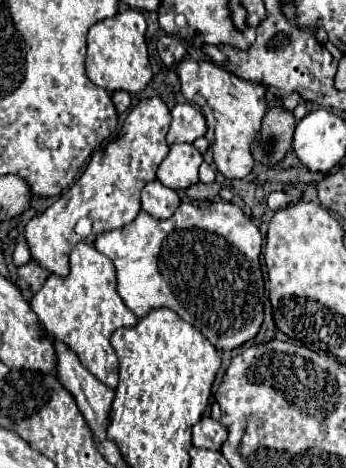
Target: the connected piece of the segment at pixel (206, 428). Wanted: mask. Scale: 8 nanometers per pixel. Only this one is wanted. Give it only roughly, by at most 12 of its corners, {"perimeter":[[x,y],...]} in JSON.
{"perimeter":[[201,418],[193,426],[197,448],[219,450],[227,430],[213,418]]}

